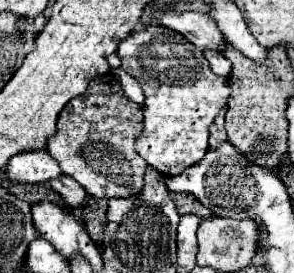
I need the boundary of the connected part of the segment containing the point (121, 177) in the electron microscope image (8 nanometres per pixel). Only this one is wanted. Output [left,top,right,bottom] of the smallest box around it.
[48,73,146,199]

